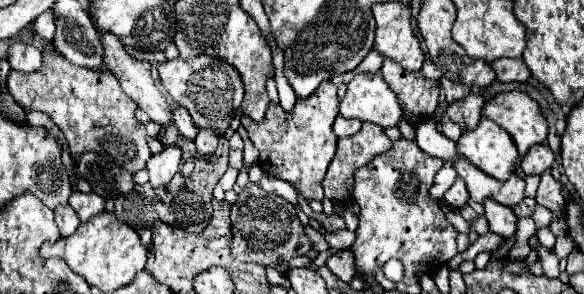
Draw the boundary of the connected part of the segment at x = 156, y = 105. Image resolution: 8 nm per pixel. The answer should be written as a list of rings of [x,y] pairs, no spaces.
[[[100,31],[100,43],[104,47],[104,65],[116,75],[116,79],[120,81],[124,93],[134,99],[138,103],[140,109],[144,109],[148,113],[148,117],[160,125],[168,125],[172,121],[172,113],[170,113],[170,107],[166,103],[166,97],[164,93],[160,91],[160,87],[156,87],[156,81],[152,79],[150,75],[150,63],[148,61],[140,61],[140,59],[134,59],[132,55],[128,55],[126,47],[122,45],[122,41],[114,35],[114,33],[108,33],[108,31]]]

